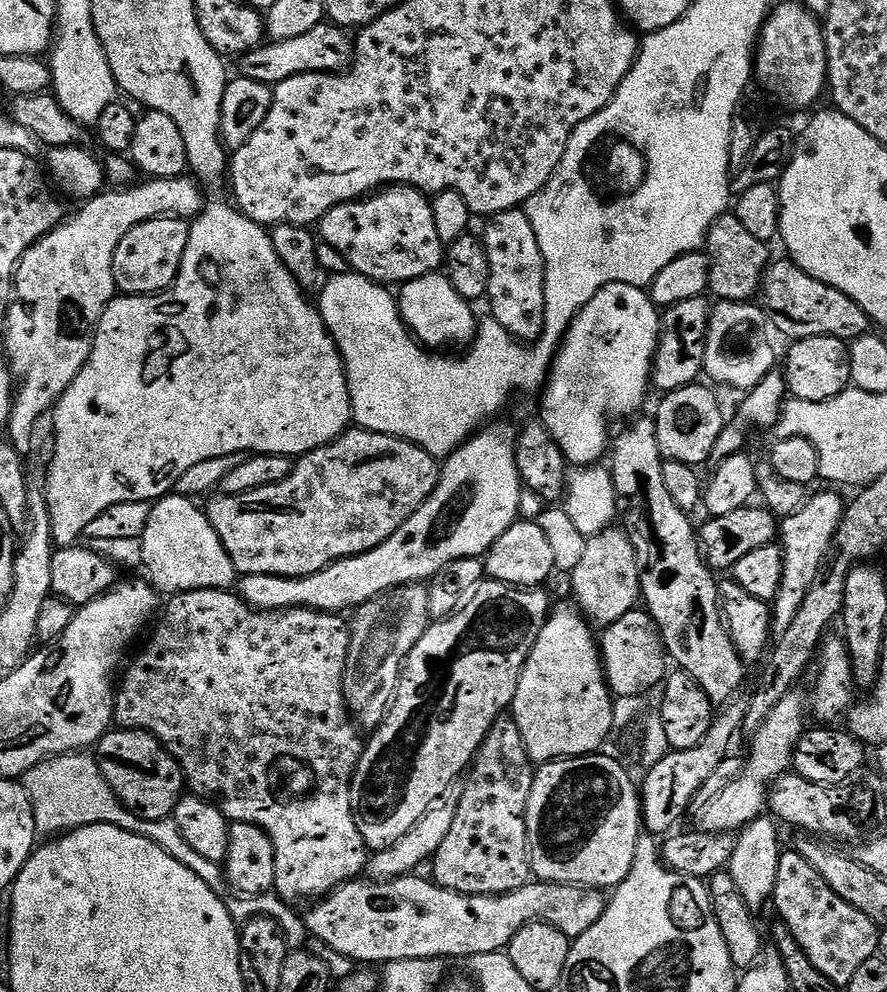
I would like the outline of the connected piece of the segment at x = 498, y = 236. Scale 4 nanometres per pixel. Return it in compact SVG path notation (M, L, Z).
M511 208L498 212L487 221L482 231L486 258L490 262L490 282L486 304L492 307L491 319L505 328L516 340L531 342L537 340L544 329L544 259L538 246L538 238L534 234L534 226L530 226L530 218L520 208Z

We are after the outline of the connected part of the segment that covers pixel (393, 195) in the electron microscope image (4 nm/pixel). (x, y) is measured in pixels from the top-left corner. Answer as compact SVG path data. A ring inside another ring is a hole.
M405 184L385 186L361 199L334 206L320 219L319 228L319 239L334 246L334 250L338 250L342 258L346 258L351 271L376 284L403 286L414 278L441 271L446 264L446 246L442 238L438 238L438 230L434 227L432 200L417 188Z

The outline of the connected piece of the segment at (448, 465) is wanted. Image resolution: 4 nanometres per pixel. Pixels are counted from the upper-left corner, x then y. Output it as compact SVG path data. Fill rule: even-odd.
M492 422L480 429L475 436L470 437L458 451L452 453L443 461L440 470L440 480L436 484L436 489L424 499L424 504L414 514L410 514L410 518L406 518L406 522L402 522L402 526L398 526L398 530L394 534L390 534L390 538L386 538L386 542L382 542L374 550L370 550L361 556L351 556L345 560L339 560L337 564L331 564L329 568L324 568L318 574L313 576L271 576L270 574L254 574L253 576L245 576L239 581L238 592L242 599L251 604L252 607L261 610L279 610L281 608L315 608L317 612L335 612L337 614L347 613L349 610L355 610L360 605L365 604L370 598L374 598L383 592L389 592L391 588L397 588L403 584L419 584L421 582L431 581L433 576L438 574L438 570L442 570L450 562L458 562L458 558L480 558L488 553L494 546L494 542L498 542L498 538L502 538L502 534L506 534L506 530L510 530L512 524L517 523L520 512L520 492L522 493L522 481L520 479L520 471L516 465L516 438L517 433L514 428L508 424L496 424L500 422Z

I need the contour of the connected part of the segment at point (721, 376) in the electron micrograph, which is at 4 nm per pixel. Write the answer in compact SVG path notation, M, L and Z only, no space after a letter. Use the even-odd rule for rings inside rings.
M729 300L717 303L708 323L703 375L709 376L707 379L713 385L725 384L728 388L743 390L758 386L778 364L778 356L776 360L776 352L768 341L769 328L770 321L759 303L739 304Z

